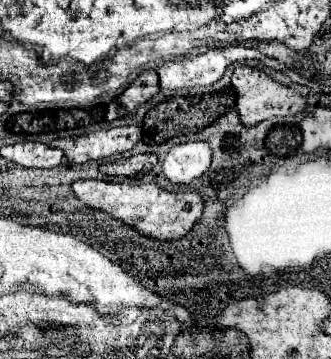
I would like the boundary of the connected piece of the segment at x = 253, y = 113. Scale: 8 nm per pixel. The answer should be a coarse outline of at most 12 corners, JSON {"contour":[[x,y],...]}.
{"contour":[[251,66],[231,86],[245,126],[307,108],[307,98]]}

